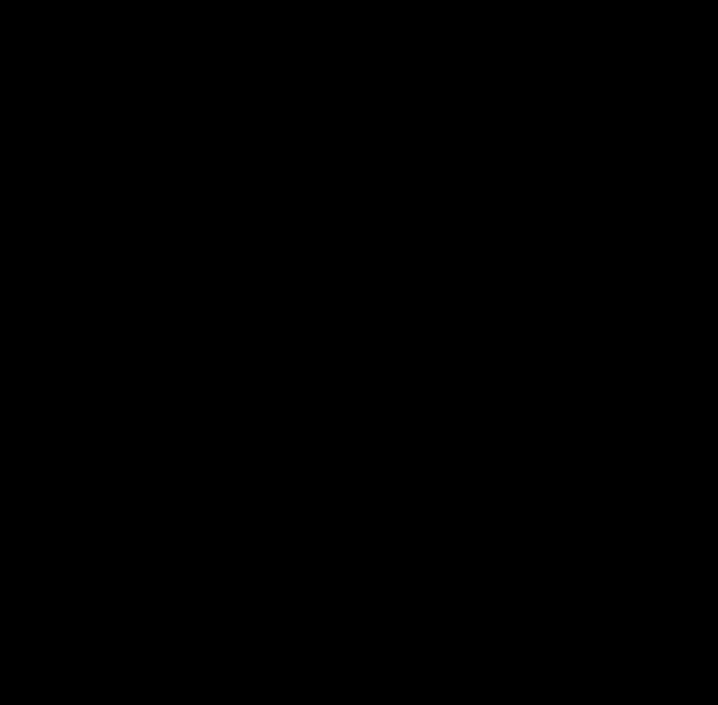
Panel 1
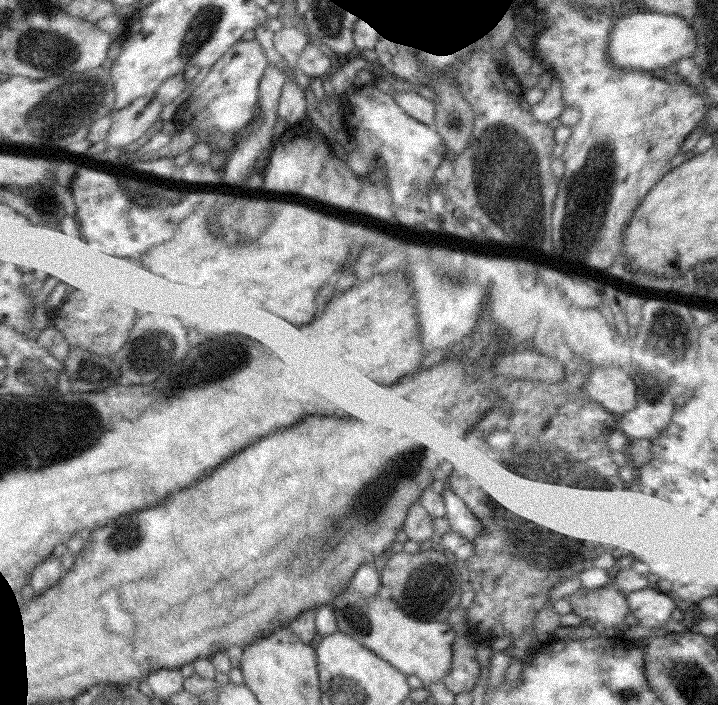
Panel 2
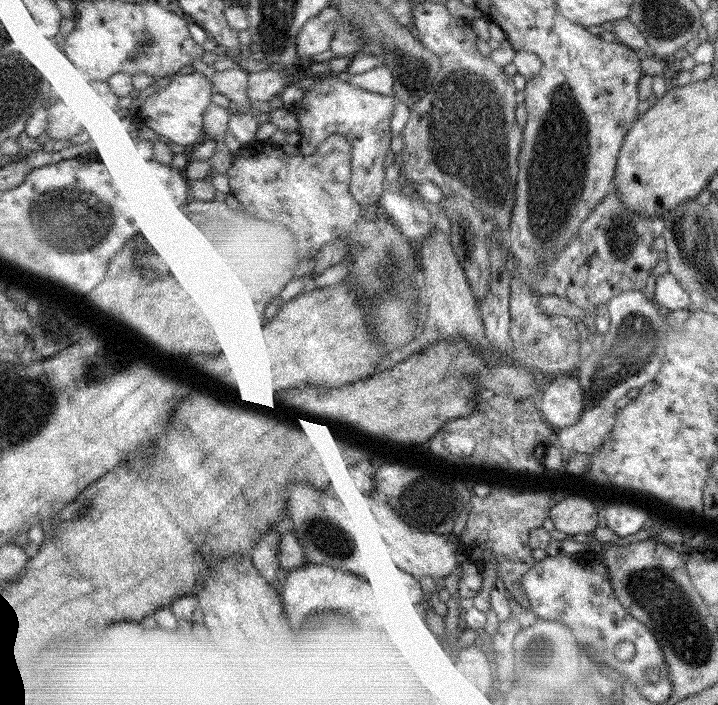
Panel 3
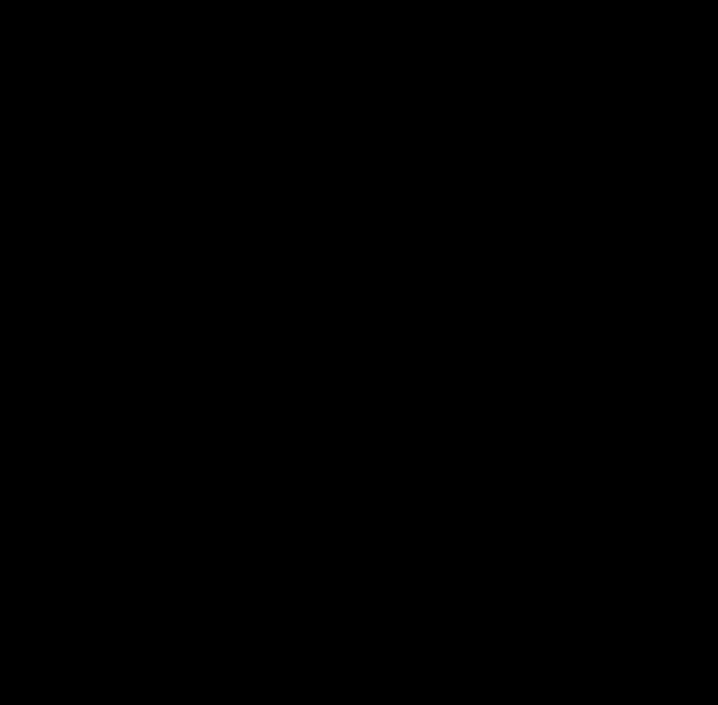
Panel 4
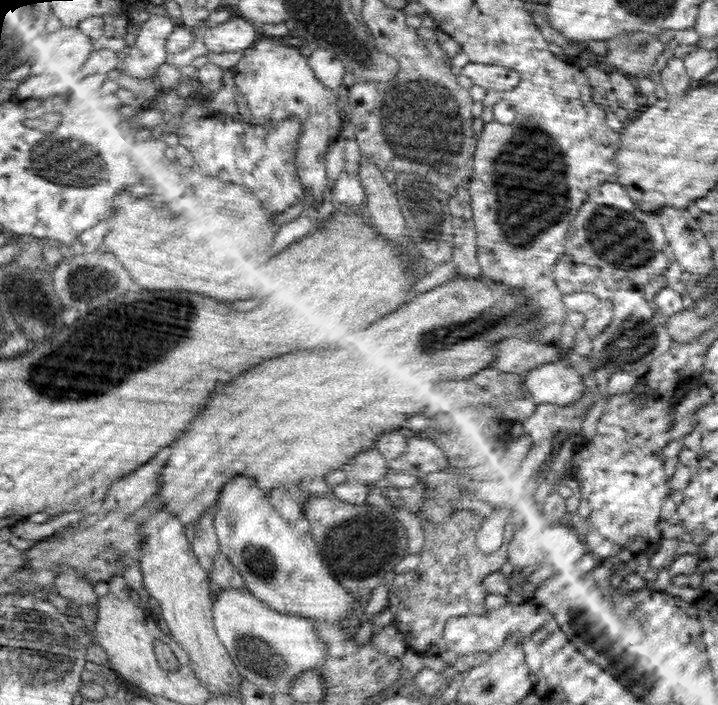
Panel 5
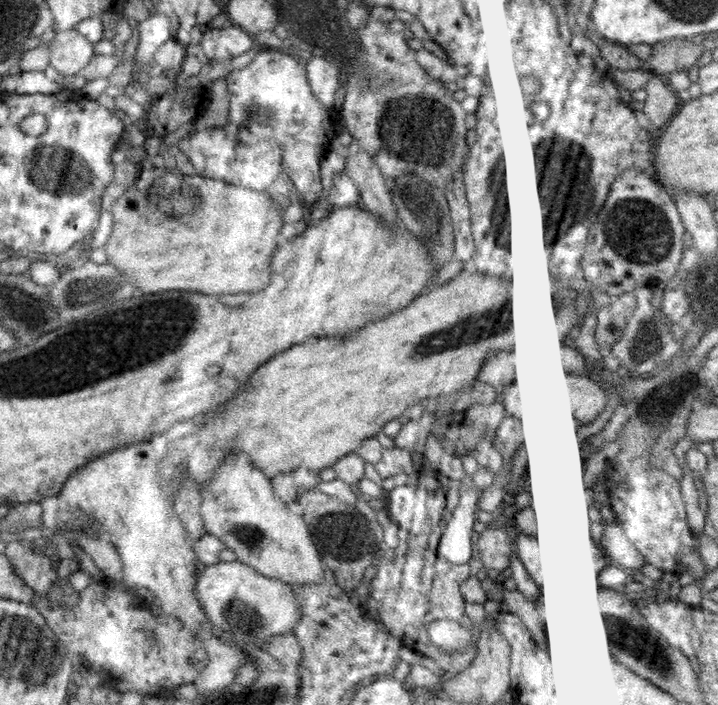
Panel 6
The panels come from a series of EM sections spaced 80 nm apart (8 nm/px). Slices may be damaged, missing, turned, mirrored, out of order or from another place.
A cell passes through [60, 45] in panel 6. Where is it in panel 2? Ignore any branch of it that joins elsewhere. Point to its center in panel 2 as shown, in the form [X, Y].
[131, 122]

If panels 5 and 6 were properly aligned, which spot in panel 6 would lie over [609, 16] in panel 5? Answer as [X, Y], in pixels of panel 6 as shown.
[648, 19]

